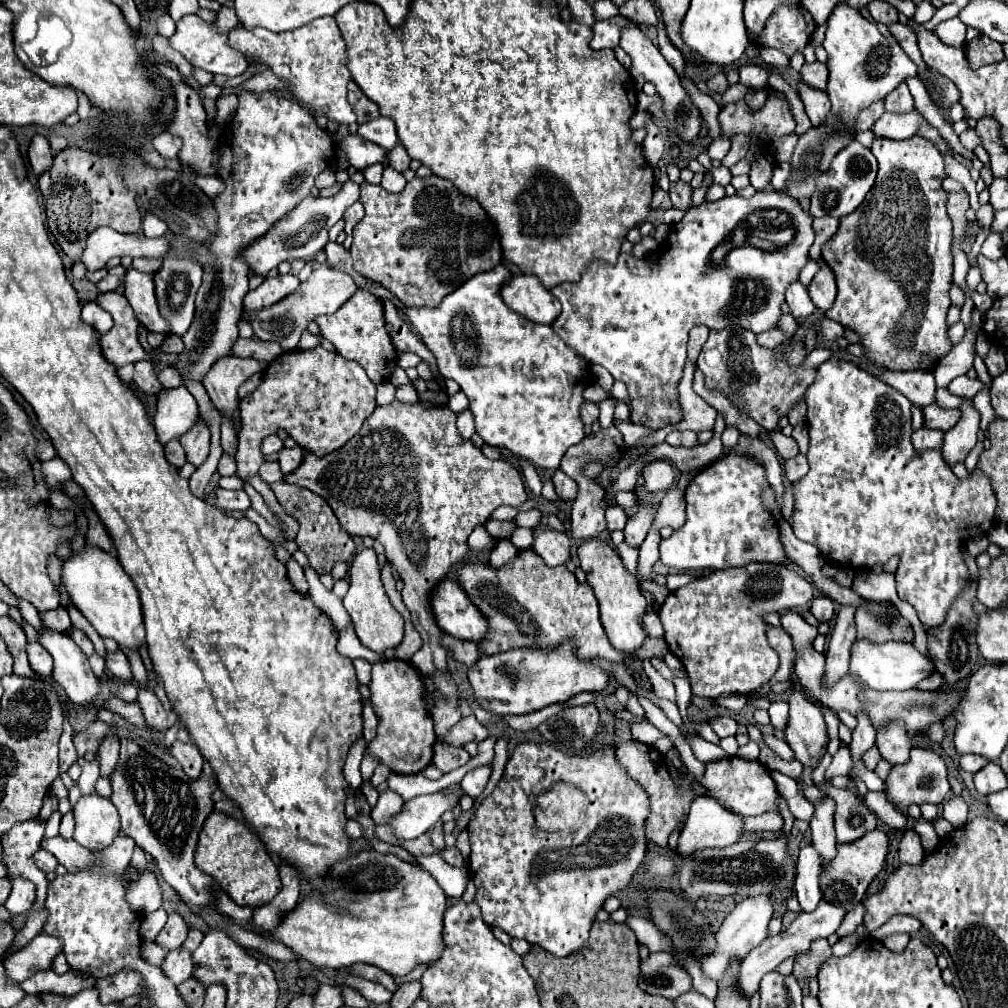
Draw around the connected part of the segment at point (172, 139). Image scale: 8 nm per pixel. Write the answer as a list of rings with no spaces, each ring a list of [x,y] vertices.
[[[161,132],[159,136],[153,138],[153,146],[163,158],[177,158],[181,150],[181,140],[169,132]]]

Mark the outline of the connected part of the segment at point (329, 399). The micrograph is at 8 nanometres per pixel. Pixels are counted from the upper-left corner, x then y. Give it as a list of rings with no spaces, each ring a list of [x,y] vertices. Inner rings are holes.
[[[315,346],[311,350],[283,352],[269,362],[259,388],[241,400],[239,410],[243,426],[237,448],[237,476],[251,484],[265,498],[269,510],[287,526],[287,540],[297,536],[299,526],[283,512],[271,486],[259,476],[259,468],[265,462],[261,440],[285,430],[303,450],[315,456],[327,456],[345,446],[361,430],[363,420],[369,418],[377,406],[375,392],[377,386],[359,364],[347,362],[337,352],[327,352],[323,346]]]

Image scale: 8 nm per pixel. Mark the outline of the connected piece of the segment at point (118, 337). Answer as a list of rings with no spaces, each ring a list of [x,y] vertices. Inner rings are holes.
[[[107,292],[97,296],[97,304],[105,308],[115,320],[115,326],[101,336],[101,350],[105,360],[115,368],[121,368],[131,362],[147,360],[149,354],[141,348],[137,340],[139,322],[127,298],[119,292]]]

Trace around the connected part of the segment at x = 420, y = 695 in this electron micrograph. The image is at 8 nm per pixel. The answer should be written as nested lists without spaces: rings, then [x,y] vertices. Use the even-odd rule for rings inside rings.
[[[379,660],[373,664],[369,684],[371,704],[377,714],[377,734],[367,744],[367,754],[381,766],[401,776],[423,772],[431,764],[433,744],[437,742],[429,708],[425,706],[425,684],[421,672],[407,660]]]

